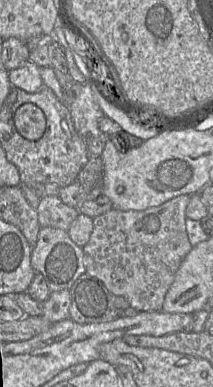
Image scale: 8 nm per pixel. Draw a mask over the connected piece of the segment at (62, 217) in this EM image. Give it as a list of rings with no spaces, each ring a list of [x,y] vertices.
[[[59,196],[40,198],[36,210],[40,227],[53,227],[64,231],[68,231],[72,222],[80,214],[76,208],[63,203]]]

